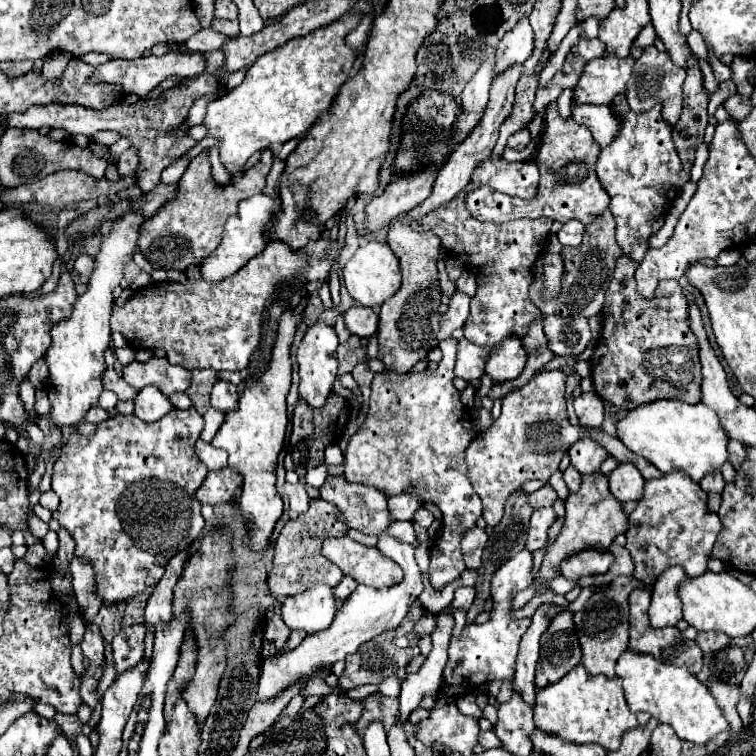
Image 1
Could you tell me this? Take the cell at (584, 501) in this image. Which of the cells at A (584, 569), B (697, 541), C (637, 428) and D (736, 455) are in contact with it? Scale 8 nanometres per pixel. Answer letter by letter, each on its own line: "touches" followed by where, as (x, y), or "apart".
A: touches (571, 556)
B: touches (628, 524)
C: apart
D: apart

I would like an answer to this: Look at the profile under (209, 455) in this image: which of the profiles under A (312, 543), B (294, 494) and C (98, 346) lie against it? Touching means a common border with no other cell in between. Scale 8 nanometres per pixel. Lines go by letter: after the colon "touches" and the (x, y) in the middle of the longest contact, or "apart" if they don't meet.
A: apart
B: apart
C: apart

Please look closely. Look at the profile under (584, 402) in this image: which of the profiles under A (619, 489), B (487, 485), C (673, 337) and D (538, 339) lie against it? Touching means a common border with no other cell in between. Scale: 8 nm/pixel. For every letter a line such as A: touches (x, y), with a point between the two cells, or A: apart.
A: apart
B: touches (590, 427)
C: touches (598, 395)
D: apart

